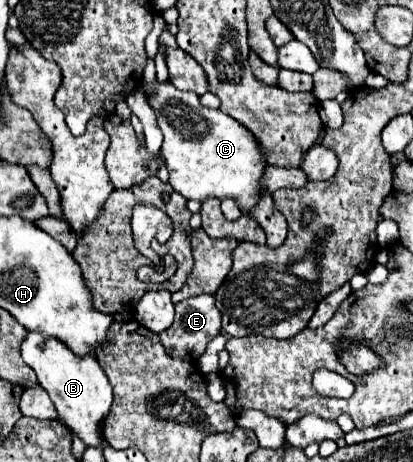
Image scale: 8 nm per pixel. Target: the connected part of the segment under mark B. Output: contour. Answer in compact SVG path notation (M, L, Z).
M27 332L21 344L21 358L37 374L37 384L51 396L59 412L59 420L63 420L87 446L101 446L101 420L111 408L113 390L97 358L79 358L57 338L45 338L45 334L39 332Z

